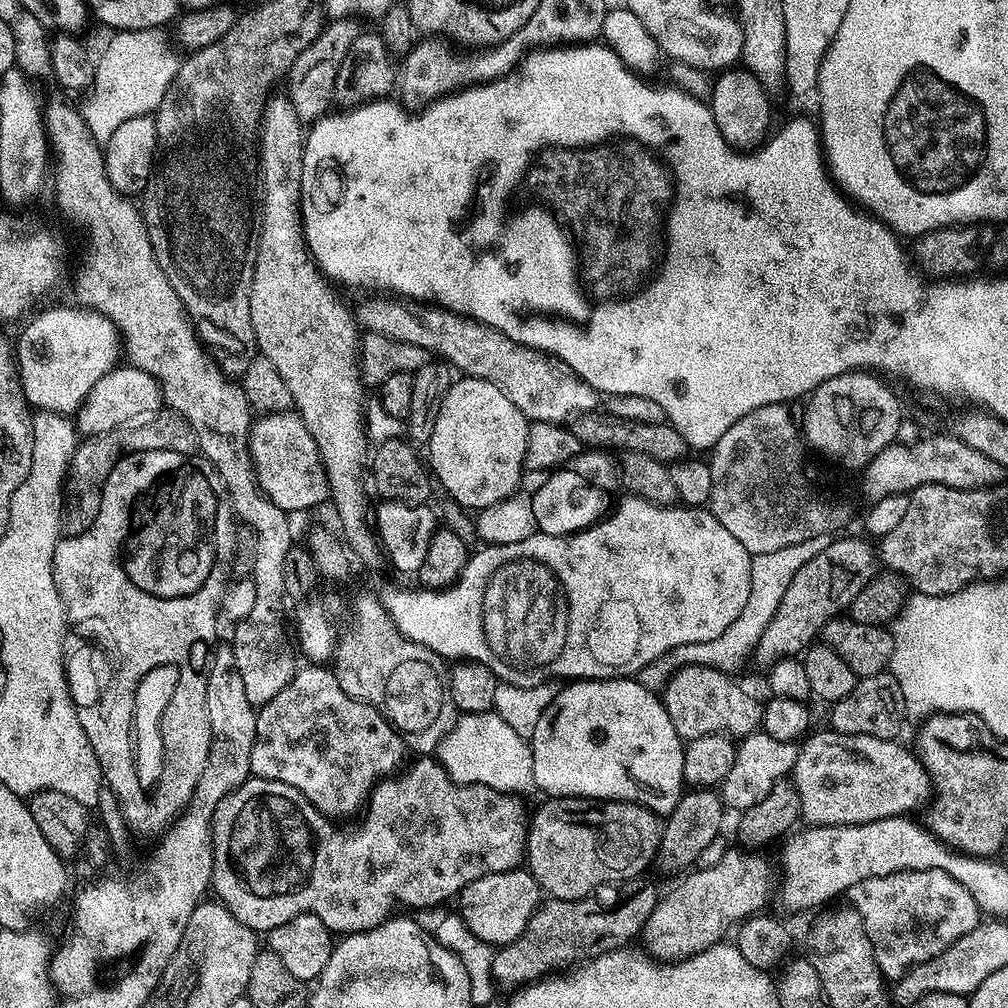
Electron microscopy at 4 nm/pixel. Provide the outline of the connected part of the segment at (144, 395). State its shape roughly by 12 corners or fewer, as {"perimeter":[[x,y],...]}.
{"perimeter":[[117,366],[98,378],[74,423],[103,434],[165,407],[159,381]]}

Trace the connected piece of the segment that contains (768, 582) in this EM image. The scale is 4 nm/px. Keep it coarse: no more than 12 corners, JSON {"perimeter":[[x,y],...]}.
{"perimeter":[[806,538],[752,556],[742,614],[710,642],[678,646],[638,673],[663,689],[685,664],[736,674],[753,659],[794,574],[832,544]]}

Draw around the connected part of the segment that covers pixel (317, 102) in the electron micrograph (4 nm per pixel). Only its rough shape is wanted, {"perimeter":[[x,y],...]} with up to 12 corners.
{"perimeter":[[329,21],[286,73],[301,121],[333,103],[336,71],[362,25]]}

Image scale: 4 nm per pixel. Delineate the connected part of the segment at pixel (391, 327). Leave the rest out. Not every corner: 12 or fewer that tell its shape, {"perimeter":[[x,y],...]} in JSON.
{"perimeter":[[442,307],[362,309],[386,334],[498,386],[530,422],[597,411],[545,353]]}

